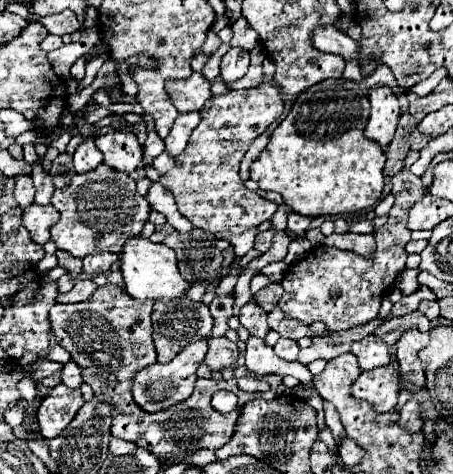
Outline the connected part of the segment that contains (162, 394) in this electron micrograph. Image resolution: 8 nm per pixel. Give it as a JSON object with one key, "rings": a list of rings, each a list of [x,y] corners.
{"rings":[[[202,338],[198,342],[192,342],[190,346],[186,346],[180,354],[176,354],[176,358],[168,364],[152,364],[144,370],[140,370],[134,378],[134,388],[132,388],[132,398],[134,402],[144,410],[144,412],[158,412],[158,410],[166,410],[172,408],[174,402],[184,402],[190,398],[194,384],[196,384],[196,368],[204,362],[206,356],[206,340]]]}

